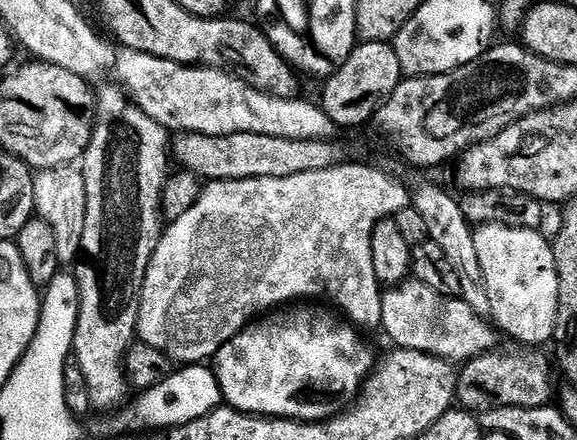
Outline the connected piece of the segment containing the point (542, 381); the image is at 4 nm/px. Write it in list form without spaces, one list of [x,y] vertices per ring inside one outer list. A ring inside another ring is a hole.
[[[532,345],[512,347],[507,354],[492,350],[488,354],[480,354],[478,358],[470,358],[464,363],[460,371],[456,397],[456,401],[464,409],[470,412],[484,412],[500,406],[539,408],[552,403],[555,396],[555,390],[553,394],[555,368],[552,359],[544,358]]]

